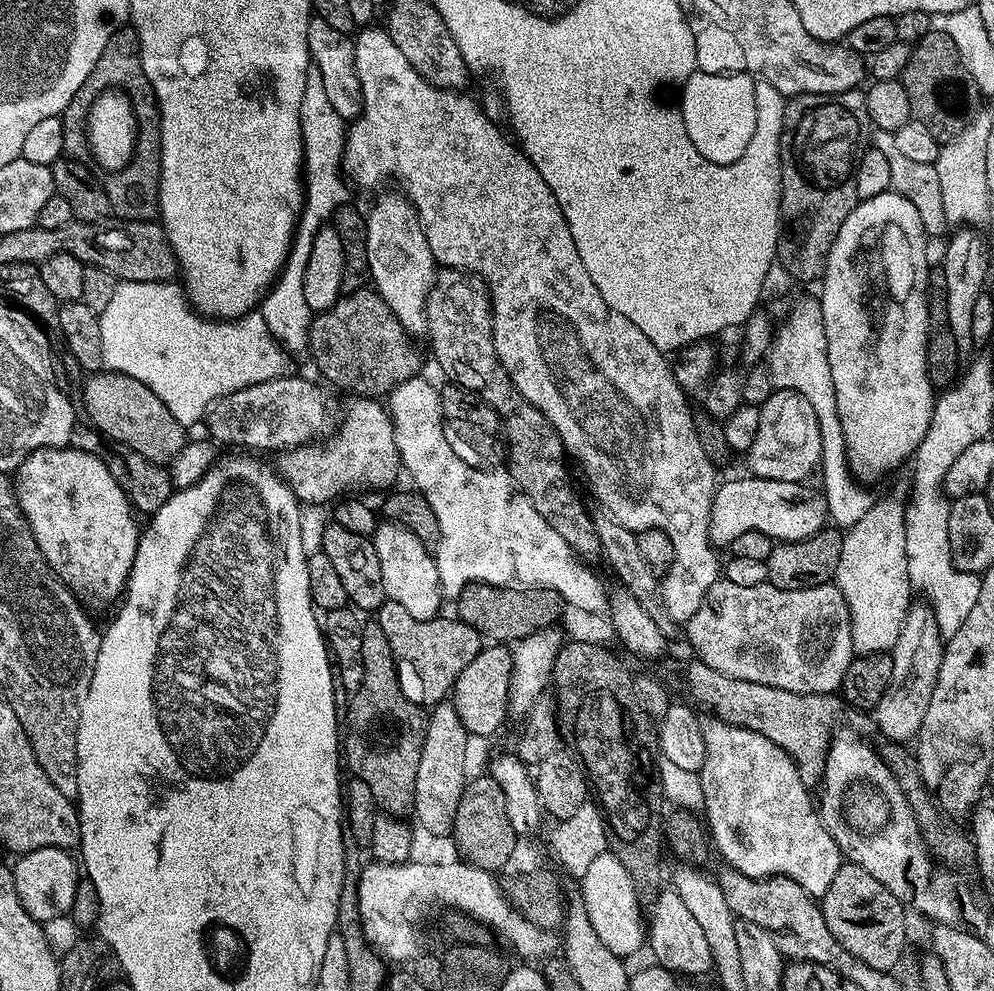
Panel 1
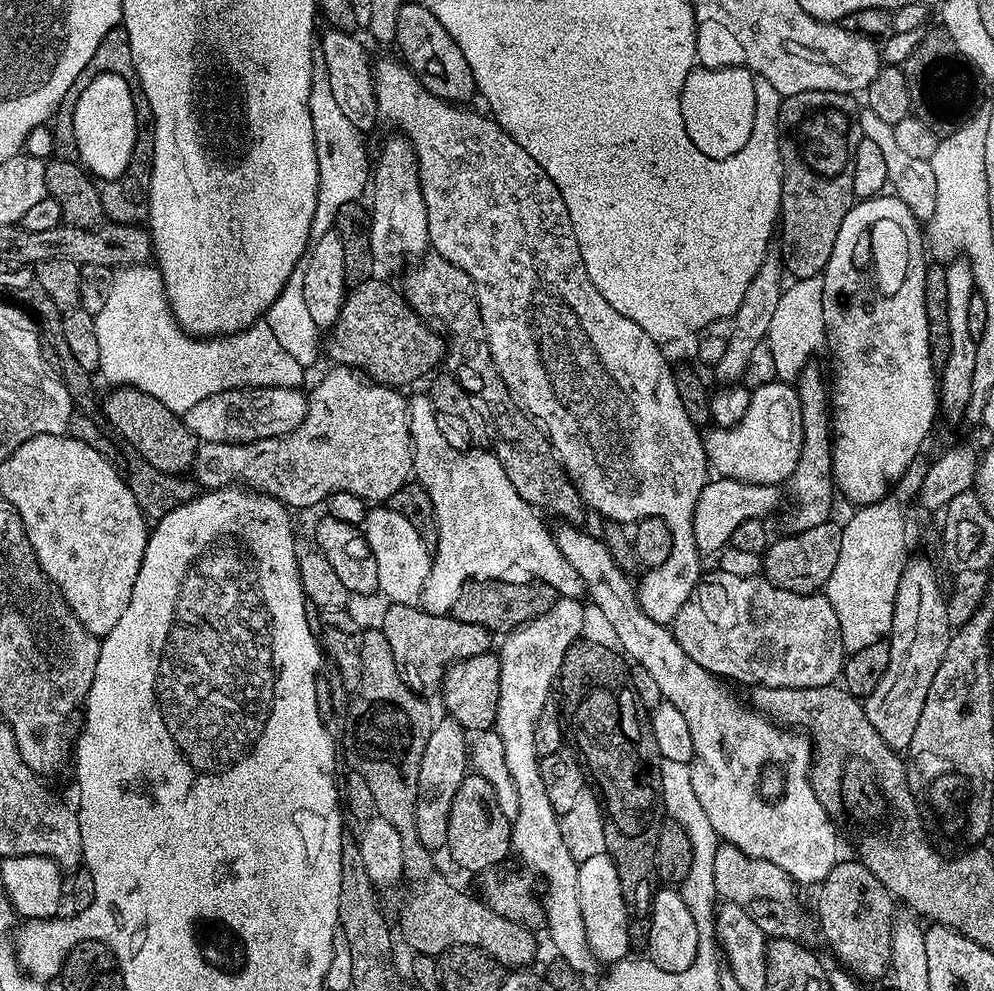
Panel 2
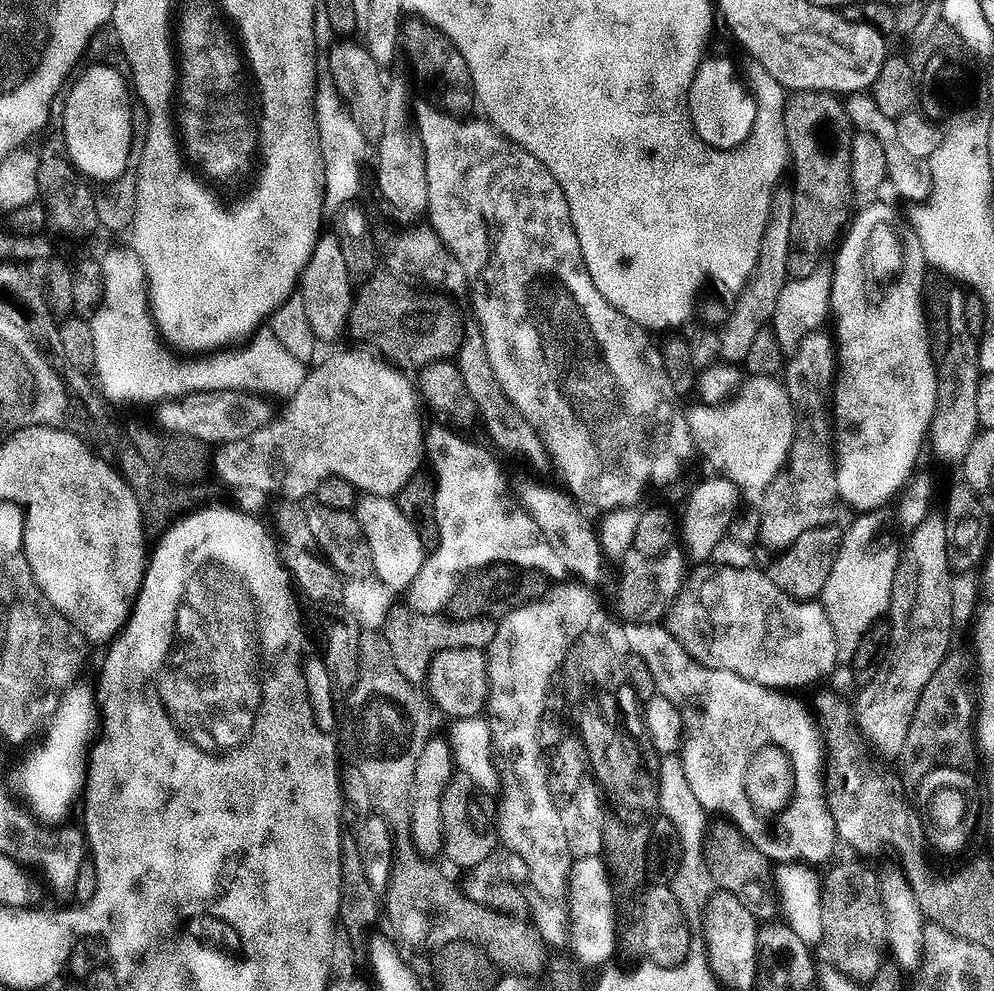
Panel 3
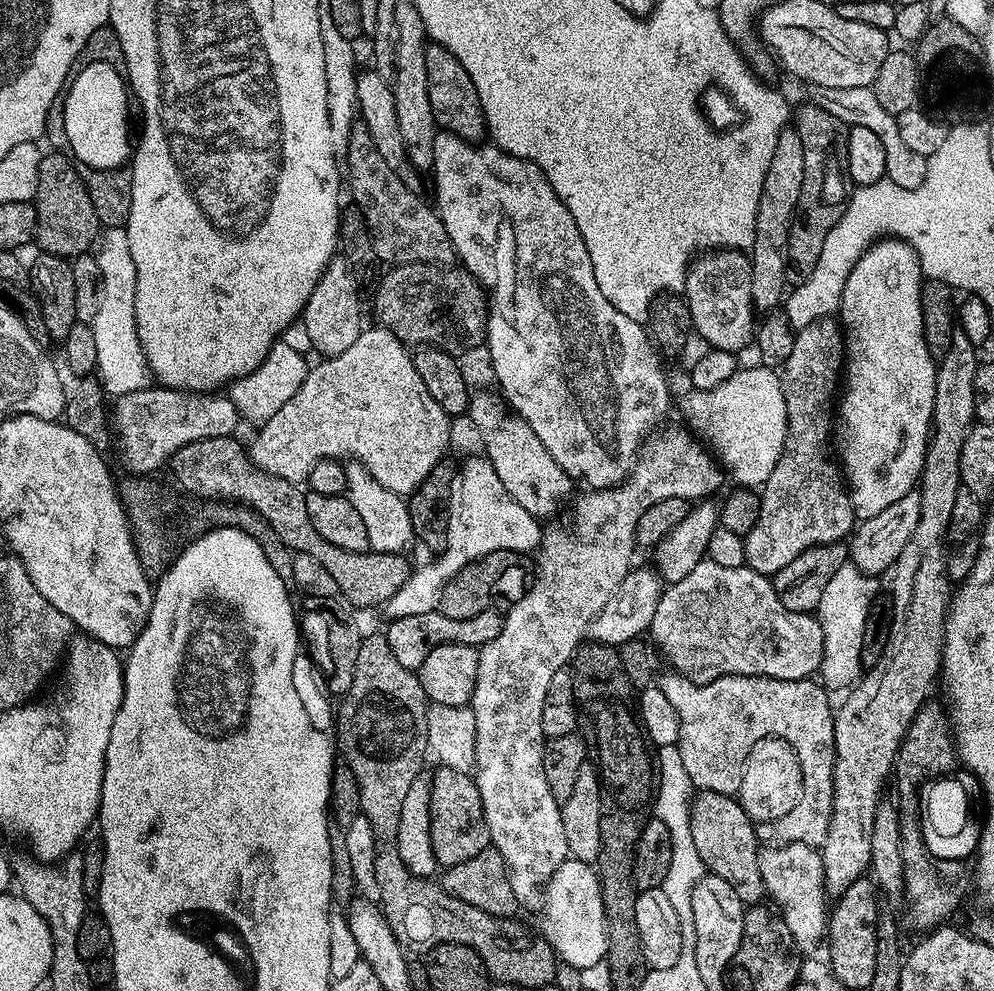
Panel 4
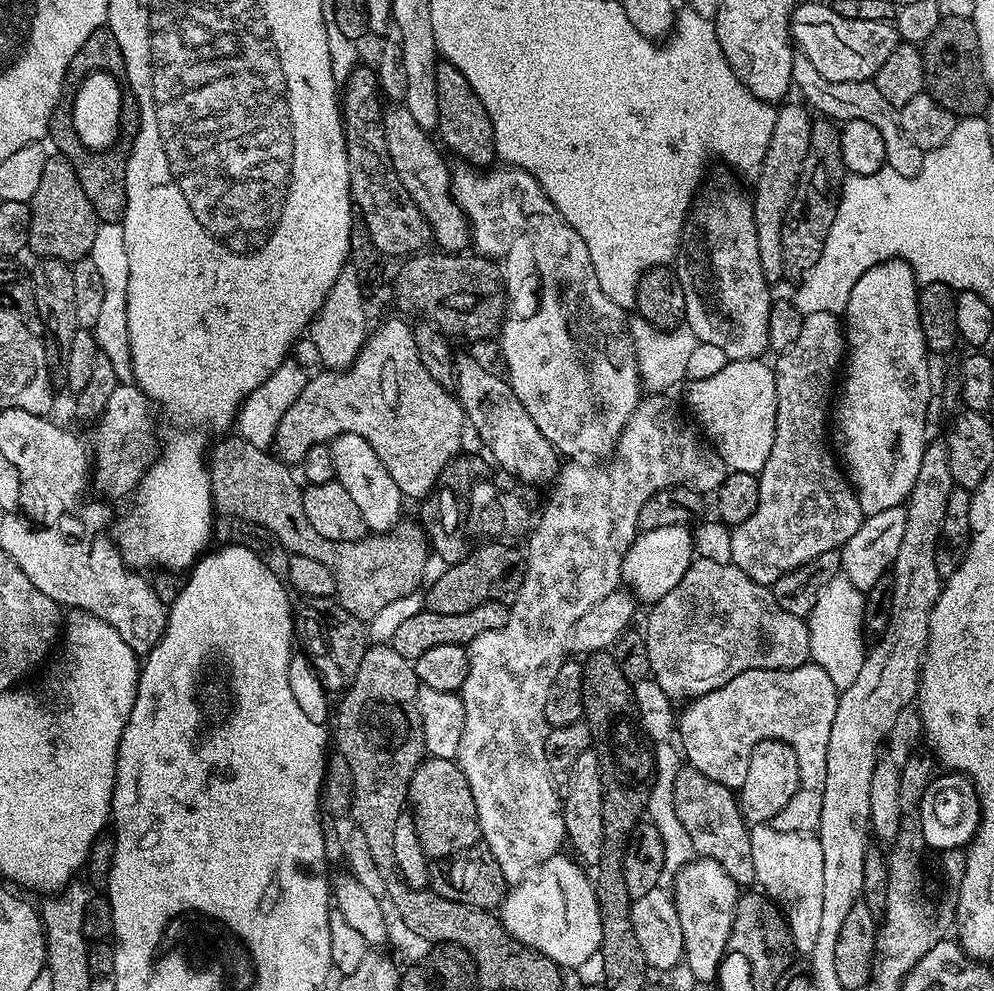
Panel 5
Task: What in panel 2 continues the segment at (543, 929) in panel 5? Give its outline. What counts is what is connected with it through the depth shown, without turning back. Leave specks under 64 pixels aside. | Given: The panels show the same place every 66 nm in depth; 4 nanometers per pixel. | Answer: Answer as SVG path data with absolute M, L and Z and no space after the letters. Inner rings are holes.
M594 854L594 858L586 858L579 861L578 870L578 898L582 906L582 922L584 923L584 936L588 939L588 946L596 954L597 961L613 962L625 959L629 955L630 941L628 939L628 922L630 919L630 909L624 901L622 886L618 878L618 870L608 854Z

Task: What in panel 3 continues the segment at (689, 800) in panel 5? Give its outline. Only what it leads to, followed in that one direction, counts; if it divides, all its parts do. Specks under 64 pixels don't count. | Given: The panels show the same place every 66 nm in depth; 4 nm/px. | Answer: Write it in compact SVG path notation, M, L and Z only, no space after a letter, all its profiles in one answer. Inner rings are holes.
M714 823L707 829L704 838L704 860L712 875L715 887L729 892L757 918L764 918L774 908L774 872L768 868L768 860L732 824Z

